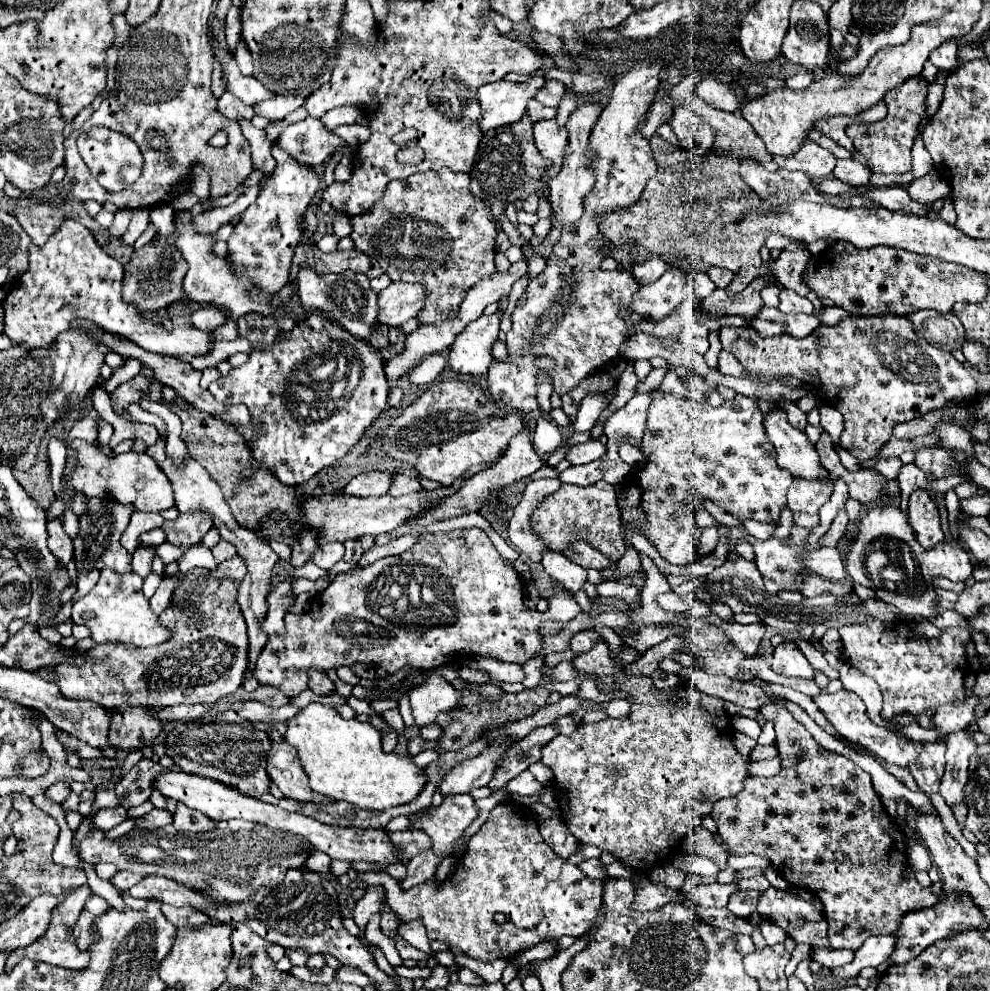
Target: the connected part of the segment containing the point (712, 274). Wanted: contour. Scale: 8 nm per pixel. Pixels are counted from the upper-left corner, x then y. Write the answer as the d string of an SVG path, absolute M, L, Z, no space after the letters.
M709 267L709 269L707 269L707 275L709 275L709 279L711 279L719 289L729 287L729 283L731 283L731 279L733 279L733 275L731 275L729 271L723 271L723 269L719 269L719 267Z

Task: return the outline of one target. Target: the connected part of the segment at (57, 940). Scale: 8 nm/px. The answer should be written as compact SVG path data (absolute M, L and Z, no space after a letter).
M51 925L51 929L47 929L47 933L41 935L35 943L23 949L15 949L5 963L5 973L25 957L67 969L83 969L89 963L89 953L75 947L75 937L71 931L67 931L65 925Z

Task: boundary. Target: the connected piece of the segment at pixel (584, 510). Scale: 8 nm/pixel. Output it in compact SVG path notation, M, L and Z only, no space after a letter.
M603 481L587 487L563 483L555 493L545 495L545 499L537 505L535 513L531 515L531 529L547 543L551 551L565 551L571 543L583 539L609 559L621 559L627 551L627 543L621 535L619 517L621 513L617 505L615 485Z

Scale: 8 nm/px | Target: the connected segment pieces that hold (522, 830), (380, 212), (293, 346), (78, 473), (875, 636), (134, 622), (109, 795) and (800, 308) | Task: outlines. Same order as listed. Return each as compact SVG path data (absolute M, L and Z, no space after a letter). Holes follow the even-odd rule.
M499 803L489 813L487 821L479 827L479 831L471 837L465 855L459 859L453 875L445 883L427 881L413 887L411 891L403 891L399 883L385 871L357 873L357 883L363 883L367 887L385 887L387 903L401 917L401 921L407 923L413 919L421 919L427 927L427 937L431 941L439 939L449 947L457 947L465 955L481 961L513 955L543 941L559 941L563 935L581 937L593 927L597 919L605 881L591 879L577 865L561 859L543 841L535 819L537 815L525 805Z
M451 169L425 171L403 181L391 181L385 189L385 195L367 213L351 217L349 233L355 249L377 259L391 281L421 283L425 287L425 303L417 313L419 325L431 325L443 321L445 317L457 317L459 303L477 283L477 279L485 279L495 273L495 235L491 213L469 191L469 175L455 173Z
M311 314L299 327L287 333L285 339L287 341L275 341L273 347L265 351L253 349L245 365L235 367L229 375L213 381L209 391L225 405L247 405L255 425L263 425L257 441L251 445L251 455L257 461L257 467L271 469L285 485L301 485L321 469L337 463L355 443L359 443L363 433L387 407L389 383L383 371L383 361L375 349L363 345L347 330L325 321L320 315ZM307 363L313 365L313 371L305 369Z
M75 439L71 443L71 449L75 451L77 459L75 459L75 471L67 481L67 487L75 489L77 493L83 493L85 497L101 497L123 505L133 505L135 511L147 511L147 513L159 513L175 505L173 489L167 475L149 455L127 451L115 457L107 457L95 443L87 443L81 439Z
M869 619L869 625L845 625L839 629L841 641L843 641L843 659L875 679L883 693L883 719L893 719L901 713L911 713L915 721L923 729L935 729L931 727L931 715L935 715L935 707L947 705L947 703L961 703L963 699L955 699L963 691L963 675L967 671L967 655L965 645L971 641L971 635L967 629L945 629L939 639L925 639L913 633L913 629L907 623L887 625L879 619Z
M101 571L97 585L79 601L73 603L73 623L85 625L95 643L123 643L131 647L155 647L171 639L171 631L151 611L149 601L141 591L143 579L137 573L115 575L115 571Z
M107 789L107 791L97 791L97 801L93 805L93 811L99 811L101 807L119 807L119 799L115 789Z
M783 289L779 293L779 299L781 299L779 311L783 313L807 313L807 315L813 313L813 303L807 297L797 295L793 289Z

